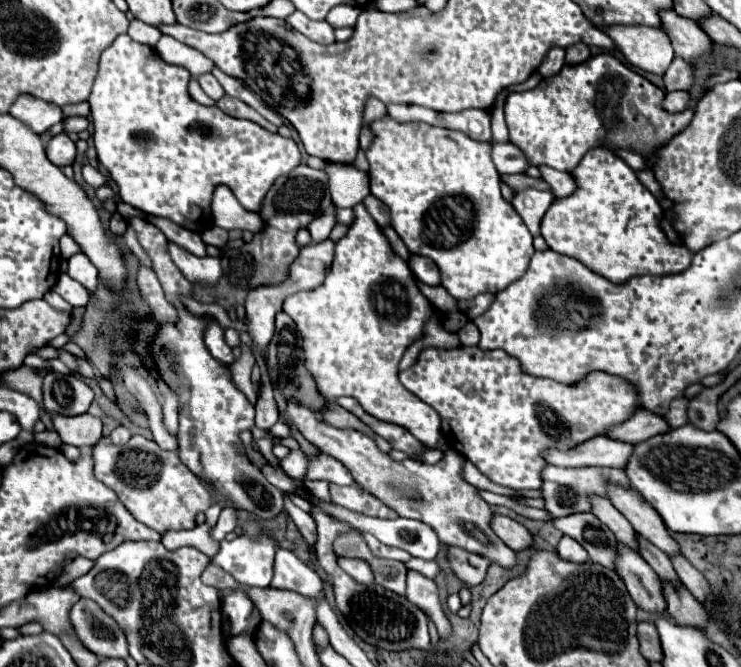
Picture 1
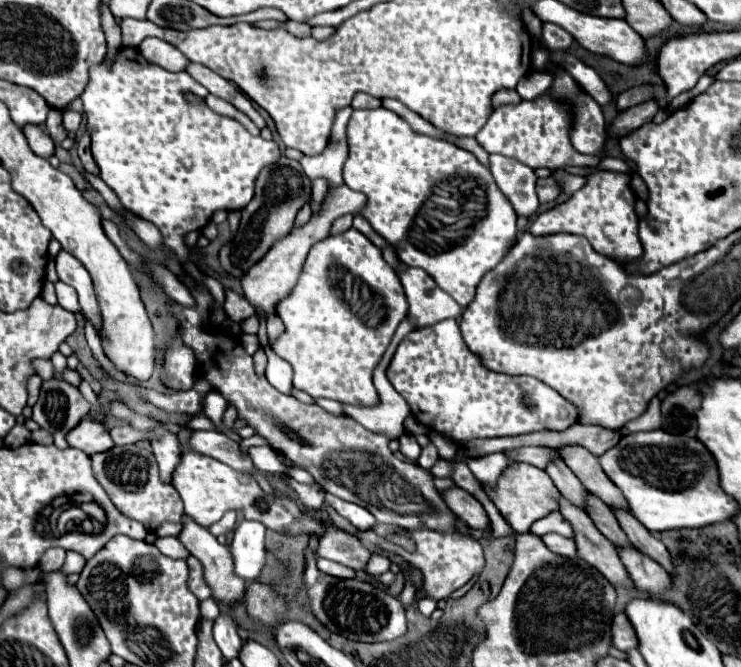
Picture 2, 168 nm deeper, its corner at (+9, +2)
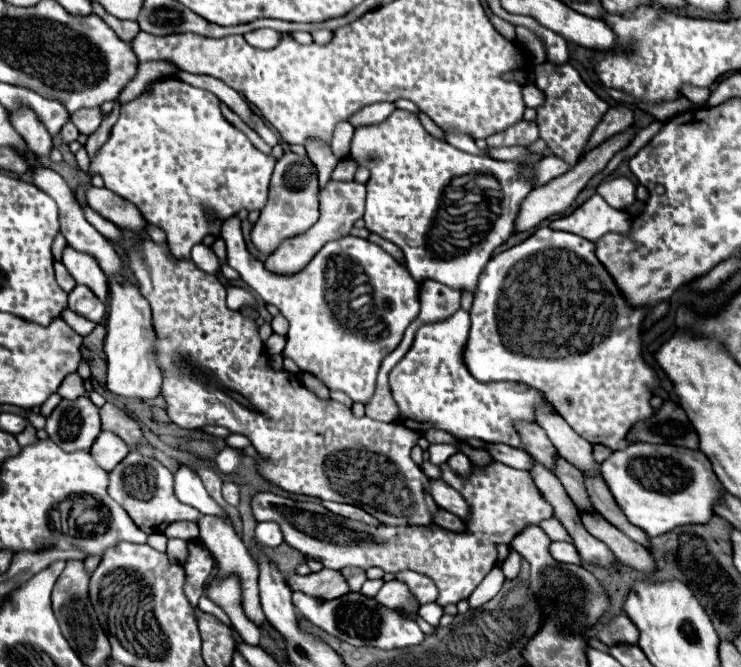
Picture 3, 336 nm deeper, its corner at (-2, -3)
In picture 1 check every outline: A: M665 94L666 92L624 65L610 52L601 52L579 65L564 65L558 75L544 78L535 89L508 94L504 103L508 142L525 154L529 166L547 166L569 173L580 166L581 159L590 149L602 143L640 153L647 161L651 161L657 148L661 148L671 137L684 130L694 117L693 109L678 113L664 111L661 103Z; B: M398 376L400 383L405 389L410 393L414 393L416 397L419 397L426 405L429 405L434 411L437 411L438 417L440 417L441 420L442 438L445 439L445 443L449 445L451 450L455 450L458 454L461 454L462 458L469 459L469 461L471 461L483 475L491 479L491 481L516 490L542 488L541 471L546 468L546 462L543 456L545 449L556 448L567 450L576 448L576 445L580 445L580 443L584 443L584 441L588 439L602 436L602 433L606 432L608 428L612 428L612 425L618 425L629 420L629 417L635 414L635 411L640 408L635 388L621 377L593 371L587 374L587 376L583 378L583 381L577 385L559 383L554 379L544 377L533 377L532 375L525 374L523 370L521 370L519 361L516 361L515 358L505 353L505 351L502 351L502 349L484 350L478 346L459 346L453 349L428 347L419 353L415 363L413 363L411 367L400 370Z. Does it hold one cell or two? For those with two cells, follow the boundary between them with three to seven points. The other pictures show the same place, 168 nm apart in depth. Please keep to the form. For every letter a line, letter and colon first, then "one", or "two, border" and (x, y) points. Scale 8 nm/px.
A: one
B: one

